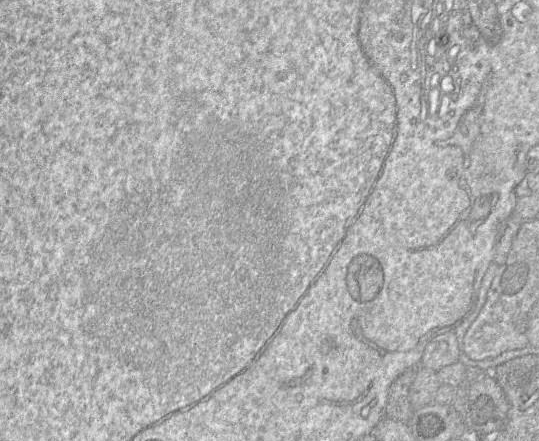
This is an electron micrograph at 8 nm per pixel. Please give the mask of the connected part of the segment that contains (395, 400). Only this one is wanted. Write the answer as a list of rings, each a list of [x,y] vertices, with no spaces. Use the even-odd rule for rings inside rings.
[[[409,368],[391,384],[385,417],[406,422],[410,419],[413,408],[409,400],[409,391],[415,379],[417,368]]]

